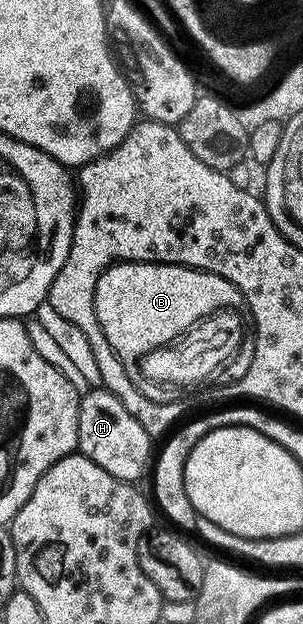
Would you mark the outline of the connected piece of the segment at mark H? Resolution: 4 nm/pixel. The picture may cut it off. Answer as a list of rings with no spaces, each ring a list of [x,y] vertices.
[[[103,388],[90,389],[88,394],[80,395],[79,404],[79,440],[77,441],[80,453],[95,460],[99,468],[107,468],[111,476],[124,482],[136,483],[141,473],[146,473],[151,462],[151,439],[147,432],[143,432],[143,424],[111,396]]]

